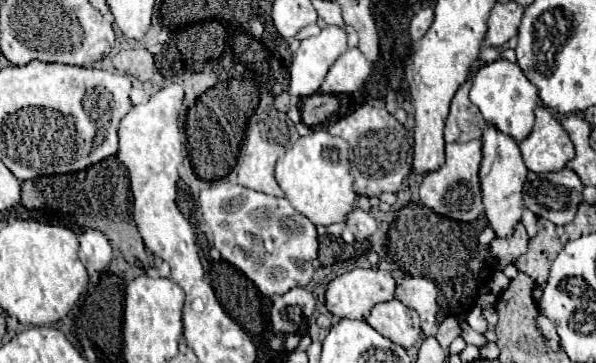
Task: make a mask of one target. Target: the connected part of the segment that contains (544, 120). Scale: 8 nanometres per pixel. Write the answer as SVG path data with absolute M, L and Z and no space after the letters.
M545 107L535 109L533 131L519 143L519 147L527 169L535 173L559 171L569 159L575 157L567 131Z

